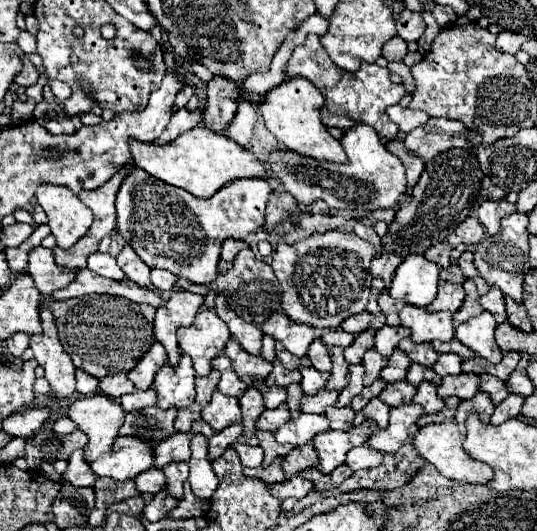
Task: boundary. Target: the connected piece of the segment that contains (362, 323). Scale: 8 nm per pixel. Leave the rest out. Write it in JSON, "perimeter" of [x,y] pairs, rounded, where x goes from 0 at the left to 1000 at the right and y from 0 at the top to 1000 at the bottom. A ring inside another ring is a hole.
{"perimeter":[[[674,588],[674,591],[663,591],[648,603],[637,606],[637,621],[652,625],[652,629],[670,629],[685,618],[696,618],[696,621],[708,621],[715,614],[715,591],[711,588],[700,588],[700,591],[689,591],[689,588]]]}

